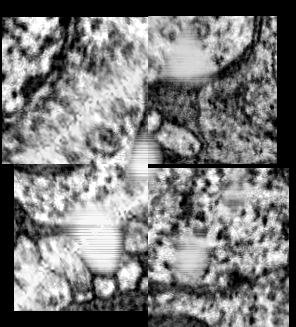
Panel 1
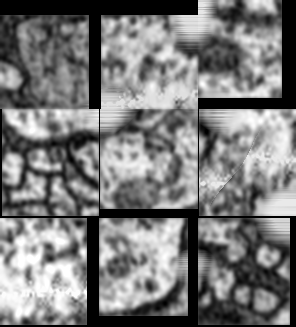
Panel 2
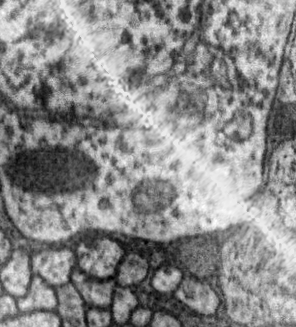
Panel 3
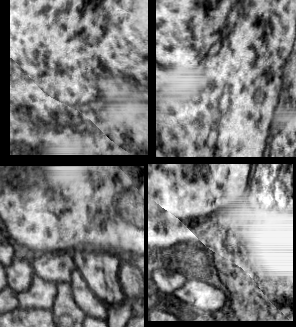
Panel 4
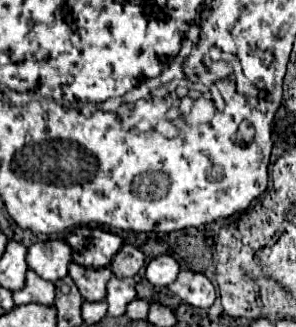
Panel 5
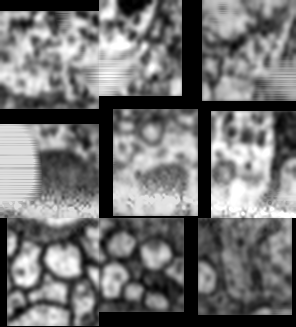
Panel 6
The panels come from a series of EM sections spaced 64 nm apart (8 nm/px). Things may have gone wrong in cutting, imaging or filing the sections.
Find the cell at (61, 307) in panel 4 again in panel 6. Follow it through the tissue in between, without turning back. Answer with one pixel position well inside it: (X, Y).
(83, 296)

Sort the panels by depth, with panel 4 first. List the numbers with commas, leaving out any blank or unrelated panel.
4, 2, 1, 3, 5, 6

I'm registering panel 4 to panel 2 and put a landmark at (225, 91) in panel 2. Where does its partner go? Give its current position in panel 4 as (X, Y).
(50, 210)

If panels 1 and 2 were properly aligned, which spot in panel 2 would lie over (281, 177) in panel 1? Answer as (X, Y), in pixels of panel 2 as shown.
(14, 235)

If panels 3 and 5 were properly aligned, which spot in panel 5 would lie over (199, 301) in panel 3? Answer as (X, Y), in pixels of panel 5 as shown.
(193, 294)

